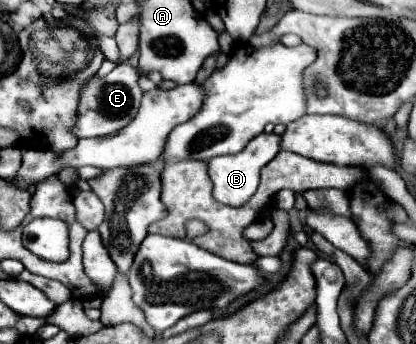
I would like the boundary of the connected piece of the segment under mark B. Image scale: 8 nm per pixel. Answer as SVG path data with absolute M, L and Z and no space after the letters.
M261 133L247 143L247 147L235 155L221 155L209 161L209 177L213 181L213 197L225 205L241 207L249 201L249 197L257 191L259 185L259 171L267 165L277 153L281 151L281 137L271 133Z

